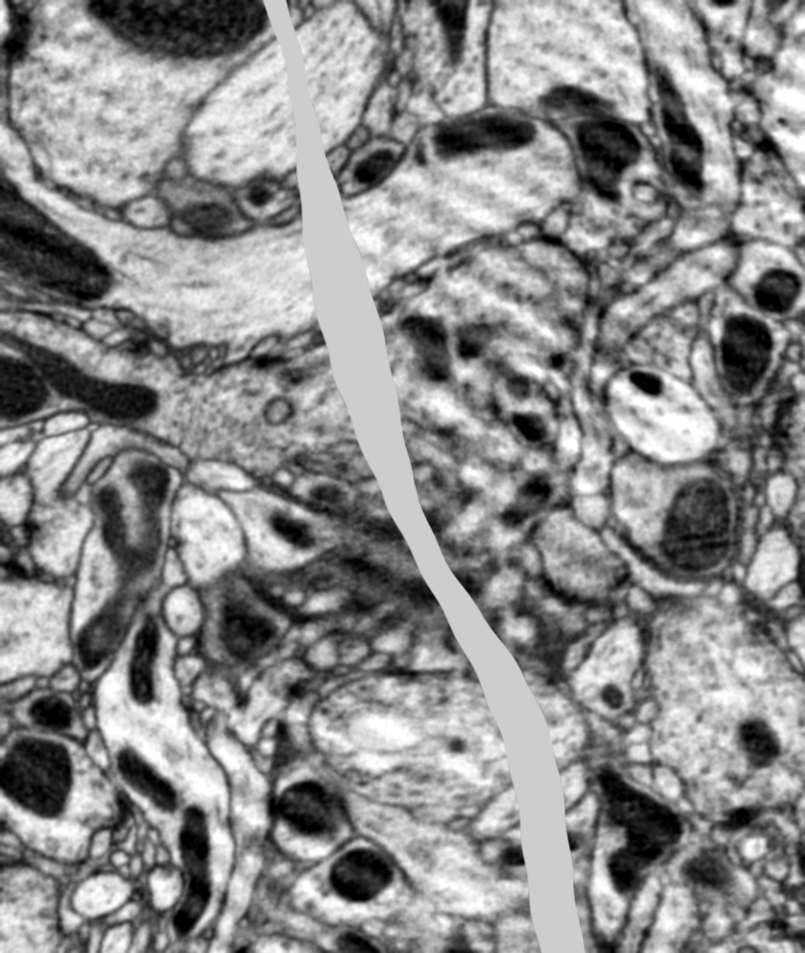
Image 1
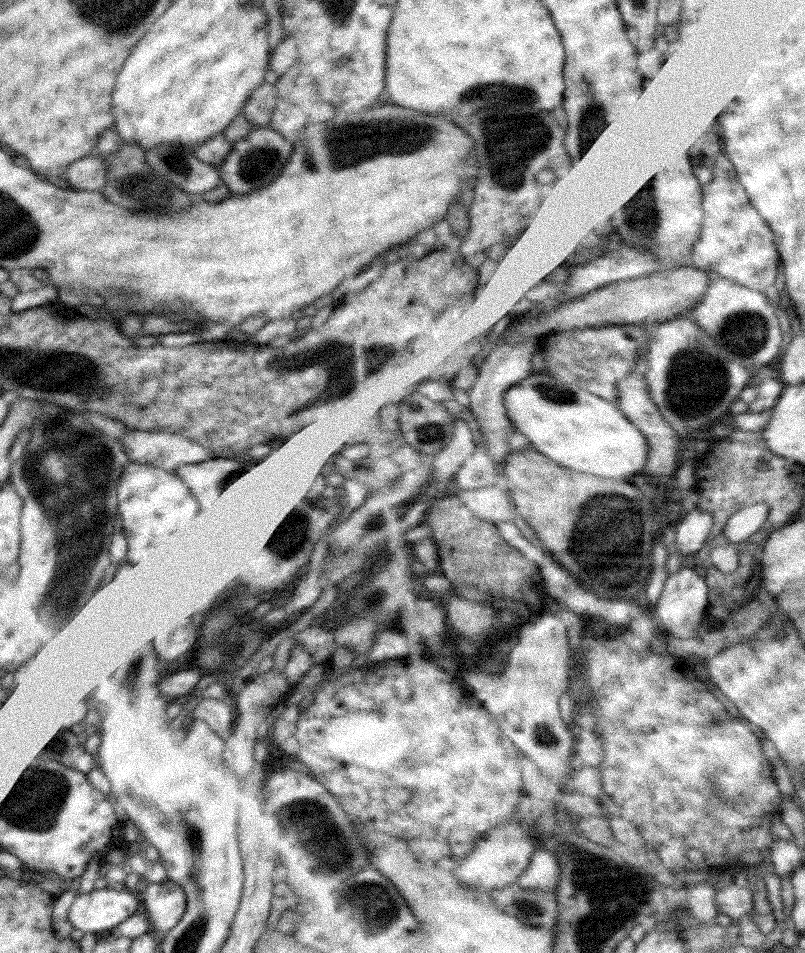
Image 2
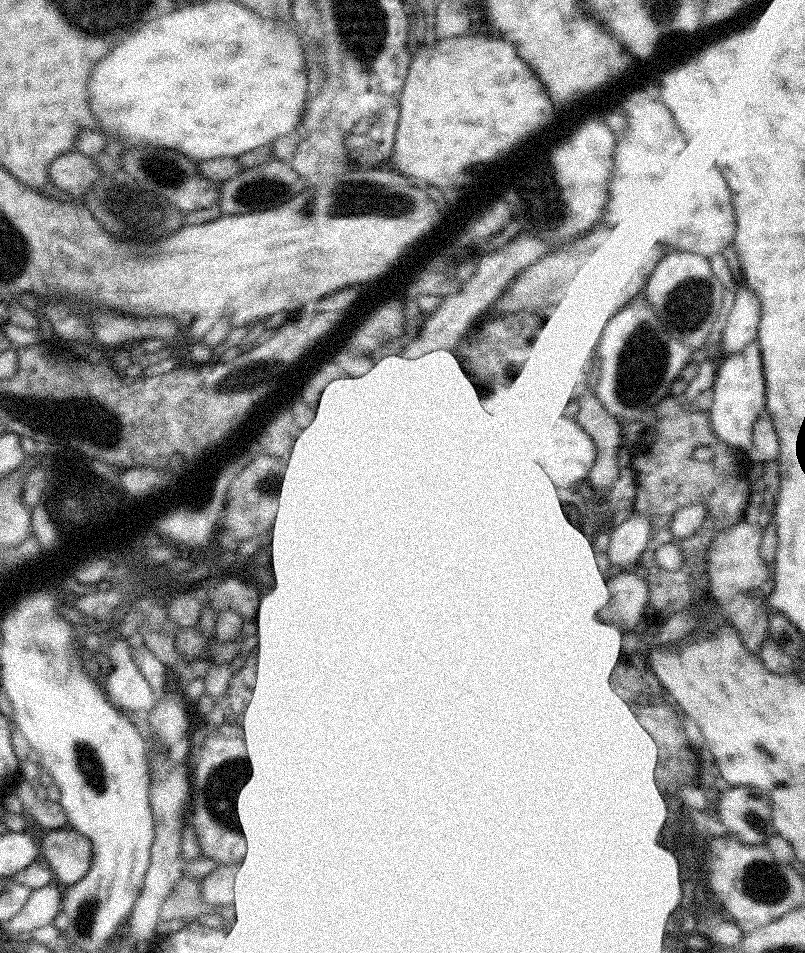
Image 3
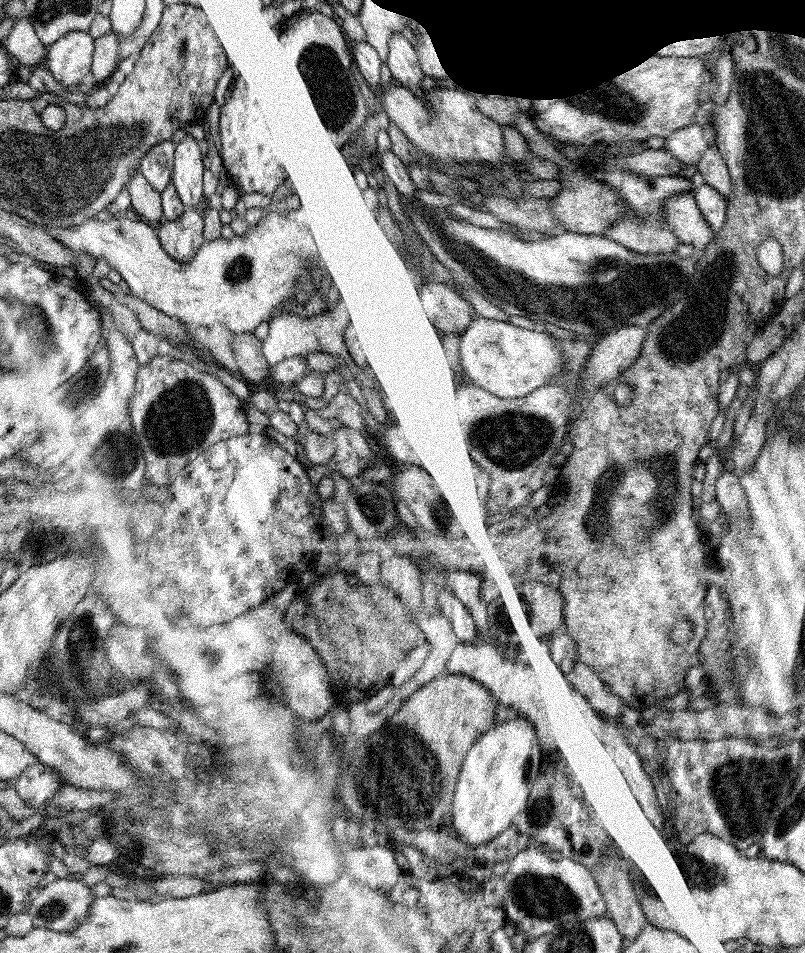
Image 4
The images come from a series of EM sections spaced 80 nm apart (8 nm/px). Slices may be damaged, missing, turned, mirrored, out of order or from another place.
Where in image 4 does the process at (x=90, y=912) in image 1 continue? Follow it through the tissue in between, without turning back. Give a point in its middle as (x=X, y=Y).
(x=187, y=172)

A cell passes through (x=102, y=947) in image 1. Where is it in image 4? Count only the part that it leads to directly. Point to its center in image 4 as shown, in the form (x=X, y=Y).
(x=157, y=164)

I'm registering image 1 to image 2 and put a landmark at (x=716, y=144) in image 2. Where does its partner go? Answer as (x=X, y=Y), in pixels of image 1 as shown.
(x=755, y=118)

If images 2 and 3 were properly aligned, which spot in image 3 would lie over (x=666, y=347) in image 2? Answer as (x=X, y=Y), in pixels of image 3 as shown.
(x=614, y=343)

